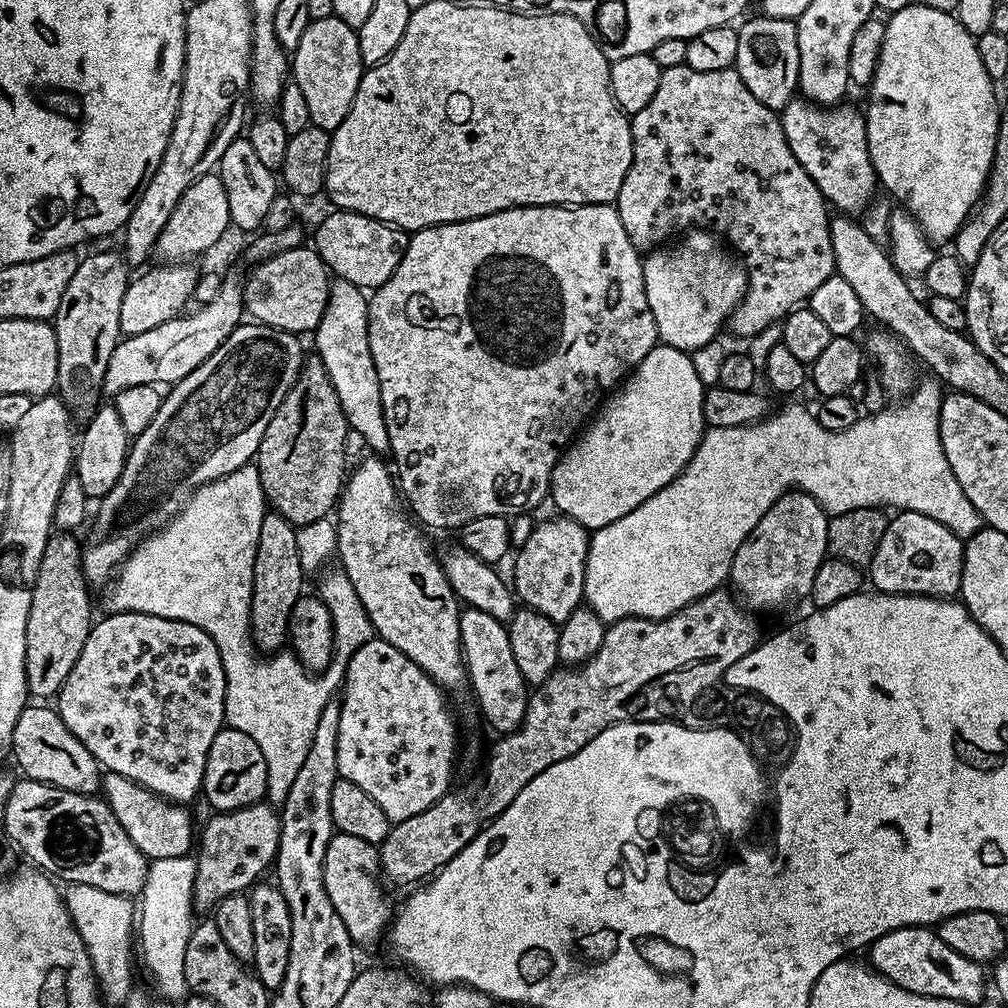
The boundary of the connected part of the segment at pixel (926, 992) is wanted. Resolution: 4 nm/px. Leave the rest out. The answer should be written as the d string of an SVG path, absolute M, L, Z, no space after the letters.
M931 927L899 928L882 934L882 938L870 945L871 952L872 967L890 982L902 986L902 990L910 990L923 996L957 1000L966 1006L978 1003L984 996L985 969L970 958L962 958L958 950L950 950L950 946L942 942L939 931Z

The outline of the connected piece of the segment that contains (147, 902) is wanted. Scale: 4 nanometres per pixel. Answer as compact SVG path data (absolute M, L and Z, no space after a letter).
M189 854L178 858L162 858L151 861L148 878L144 883L142 899L138 904L138 950L144 954L144 964L152 975L152 984L168 1000L183 1001L189 995L186 982L186 942L190 942L190 934L194 927L194 878L196 877L196 857Z

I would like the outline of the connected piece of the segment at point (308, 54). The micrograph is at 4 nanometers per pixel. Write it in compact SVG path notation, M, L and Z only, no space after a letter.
M334 14L308 24L306 34L302 34L302 42L298 42L290 56L290 76L306 98L311 124L330 134L342 126L342 118L350 114L354 94L358 94L360 79L364 77L365 71L362 54L358 54L356 29Z

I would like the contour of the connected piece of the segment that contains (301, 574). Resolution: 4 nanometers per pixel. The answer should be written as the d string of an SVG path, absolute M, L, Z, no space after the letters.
M271 510L265 511L262 530L258 530L258 550L254 554L254 582L250 598L250 626L252 642L264 654L275 654L289 643L296 603L305 595L306 573L298 554L296 531L295 524Z

